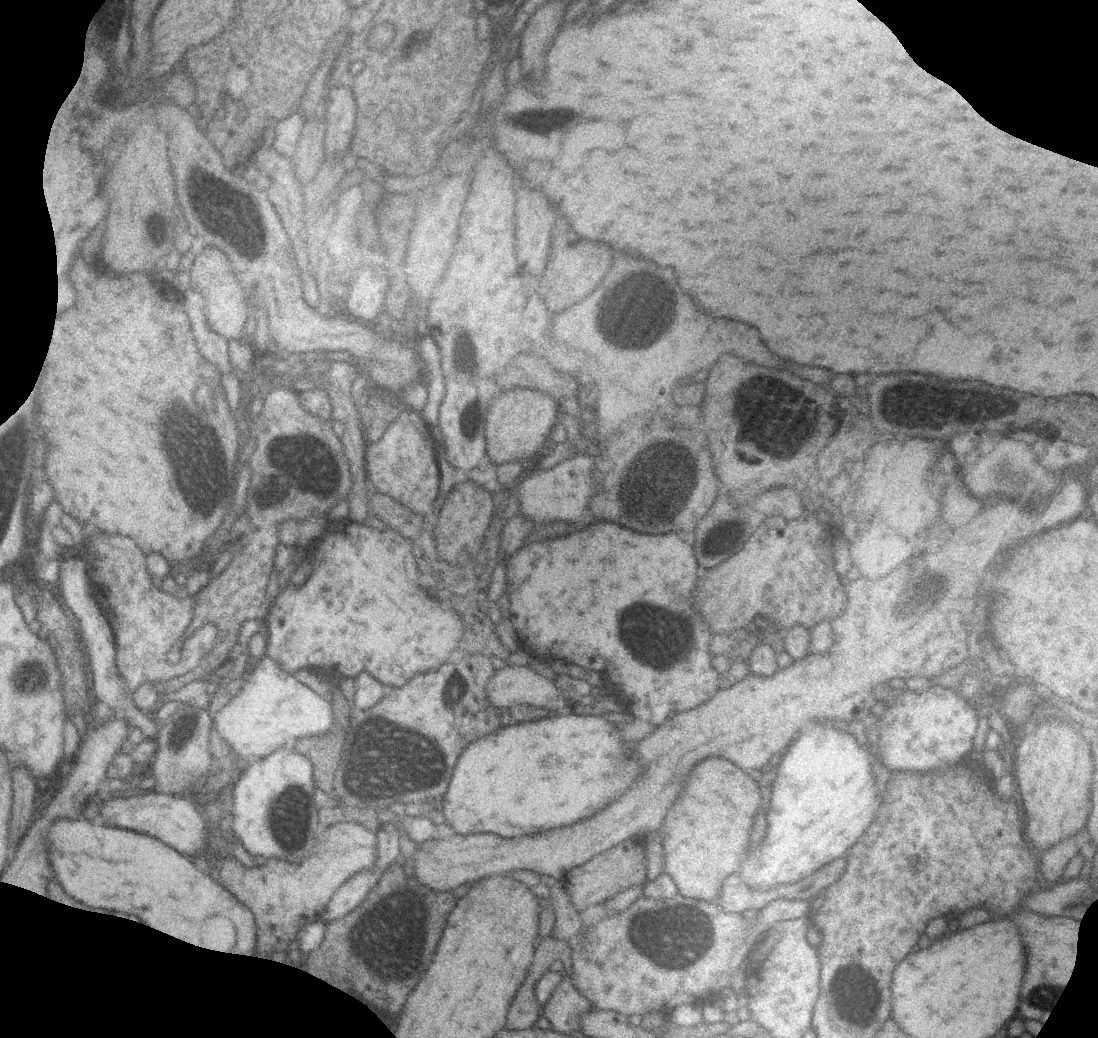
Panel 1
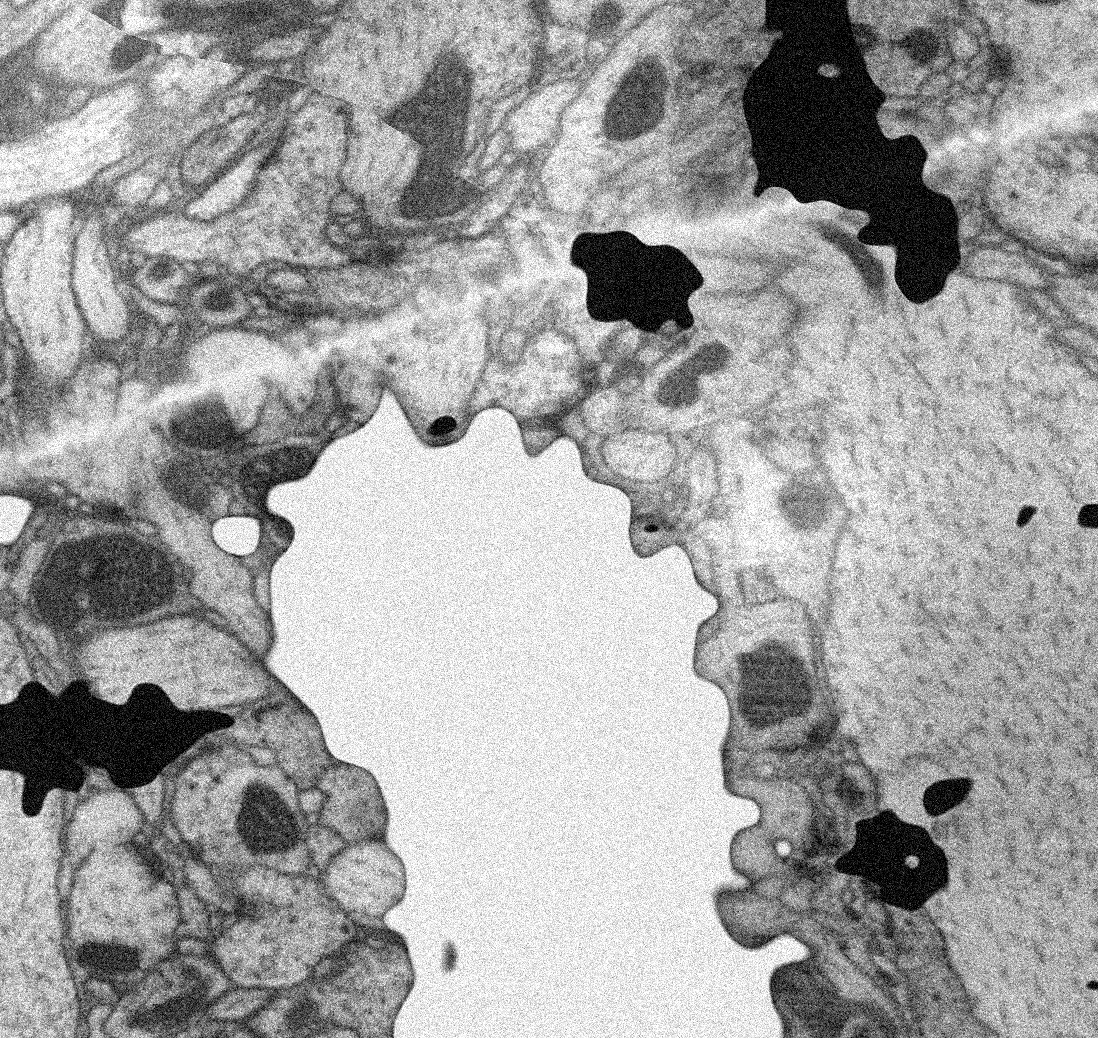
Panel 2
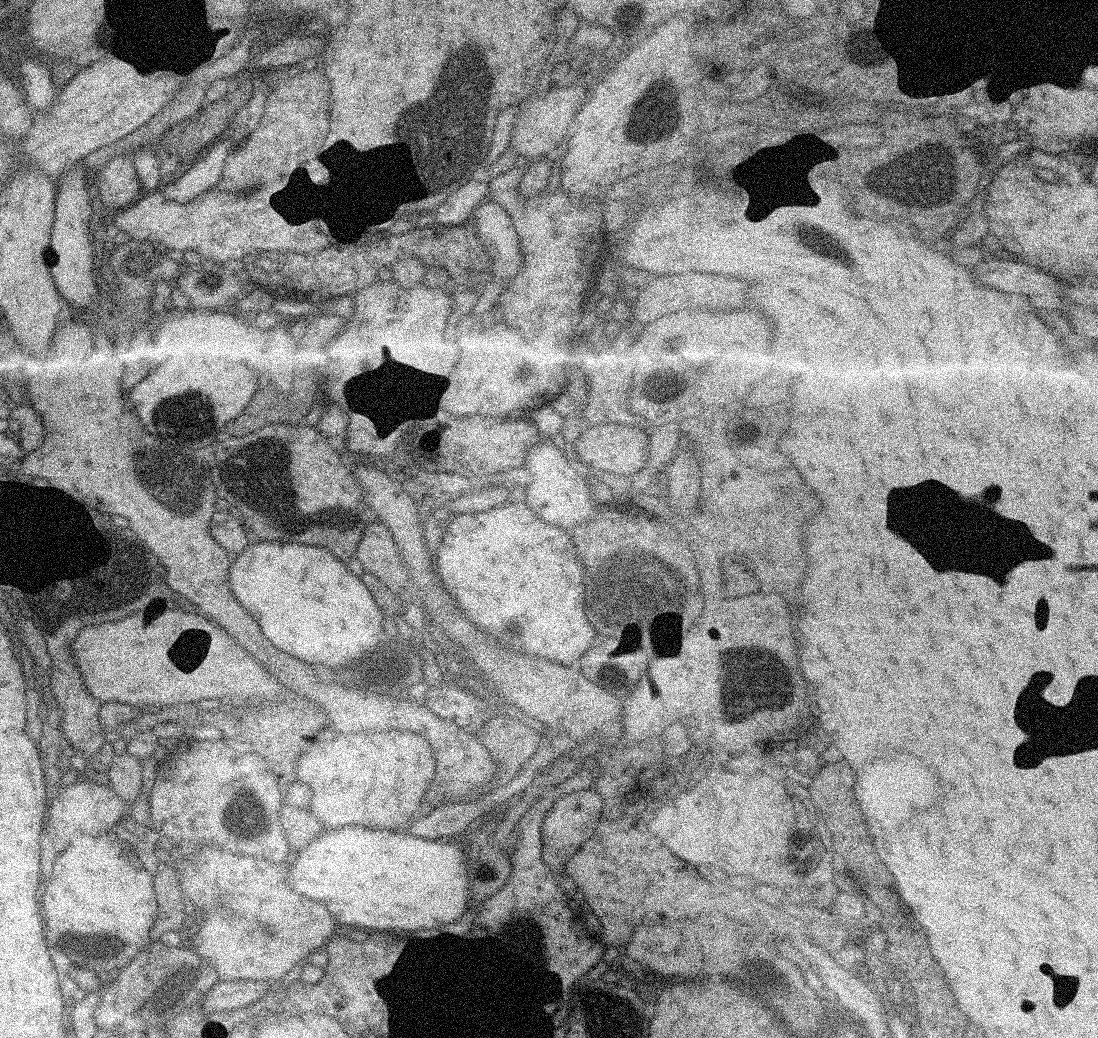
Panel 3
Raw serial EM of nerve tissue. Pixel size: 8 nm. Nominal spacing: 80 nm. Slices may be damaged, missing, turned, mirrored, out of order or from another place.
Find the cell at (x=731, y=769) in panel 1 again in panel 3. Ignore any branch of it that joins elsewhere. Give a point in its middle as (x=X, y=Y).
(x=376, y=781)

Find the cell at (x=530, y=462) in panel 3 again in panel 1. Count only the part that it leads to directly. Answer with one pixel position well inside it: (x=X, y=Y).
(x=562, y=493)

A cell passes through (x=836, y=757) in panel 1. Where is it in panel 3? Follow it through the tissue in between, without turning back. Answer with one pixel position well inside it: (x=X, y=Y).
(x=370, y=877)

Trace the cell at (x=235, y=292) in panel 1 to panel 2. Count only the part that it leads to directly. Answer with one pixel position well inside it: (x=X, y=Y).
(x=535, y=122)

